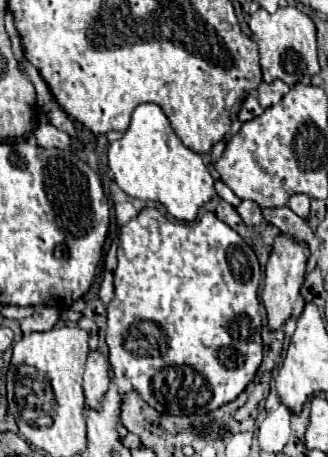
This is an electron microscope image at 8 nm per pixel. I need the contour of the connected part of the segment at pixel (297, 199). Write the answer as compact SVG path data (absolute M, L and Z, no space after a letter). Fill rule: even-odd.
M293 194L291 198L289 198L289 208L297 214L297 216L301 216L301 218L307 218L309 216L309 202L311 202L311 198L307 196L307 194Z

